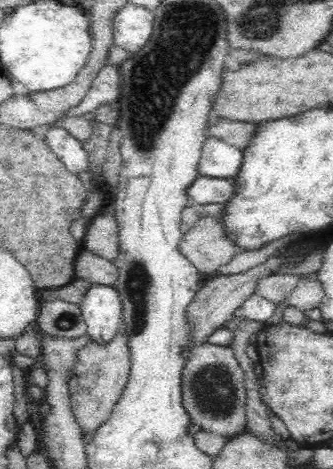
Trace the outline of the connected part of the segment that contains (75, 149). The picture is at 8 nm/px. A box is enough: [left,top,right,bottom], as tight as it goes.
[45,126,87,175]

